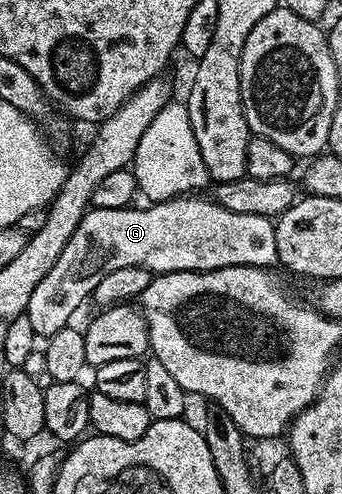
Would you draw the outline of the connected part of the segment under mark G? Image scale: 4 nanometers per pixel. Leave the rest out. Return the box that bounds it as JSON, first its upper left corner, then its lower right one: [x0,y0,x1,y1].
[27,195,279,339]

